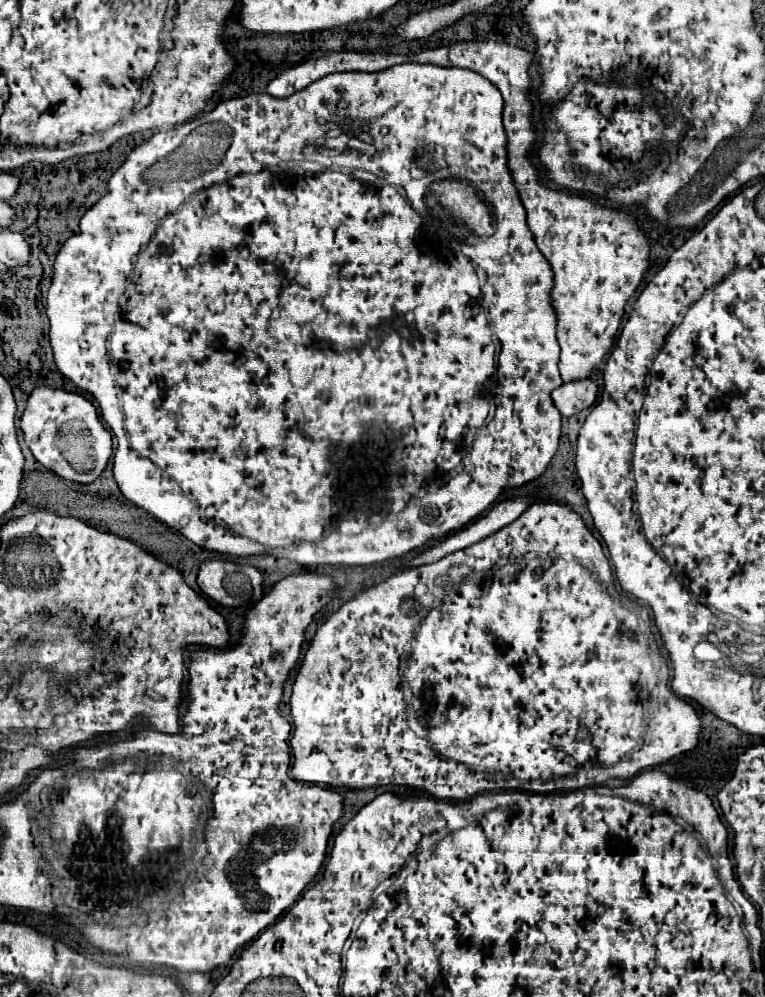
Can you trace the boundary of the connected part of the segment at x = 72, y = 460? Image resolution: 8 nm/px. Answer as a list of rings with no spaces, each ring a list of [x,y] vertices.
[[[48,385],[36,387],[20,419],[24,441],[40,465],[74,483],[92,483],[108,465],[112,435],[102,425],[98,409],[78,393]]]

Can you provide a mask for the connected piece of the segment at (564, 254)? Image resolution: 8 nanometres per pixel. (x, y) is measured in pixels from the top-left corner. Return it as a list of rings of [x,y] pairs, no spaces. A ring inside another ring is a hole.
[[[484,41],[484,43],[454,43],[452,47],[438,47],[420,51],[416,55],[392,55],[392,53],[330,53],[326,57],[300,63],[278,75],[268,85],[272,97],[290,97],[296,91],[308,87],[310,83],[322,79],[330,73],[340,71],[384,71],[400,63],[434,63],[434,65],[454,65],[480,73],[490,83],[498,87],[504,97],[504,131],[508,137],[508,167],[518,189],[518,197],[528,215],[528,227],[534,233],[540,253],[548,259],[554,271],[552,303],[558,311],[558,343],[562,347],[560,355],[560,375],[562,381],[574,381],[588,377],[590,371],[602,361],[602,357],[612,349],[614,335],[618,331],[620,319],[624,315],[626,301],[634,295],[638,287],[640,273],[648,269],[648,239],[636,225],[629,210],[601,205],[592,198],[568,195],[564,191],[552,191],[538,179],[538,169],[530,163],[528,151],[534,143],[534,127],[530,121],[532,105],[526,97],[530,87],[528,65],[532,55],[520,47],[506,43]]]

